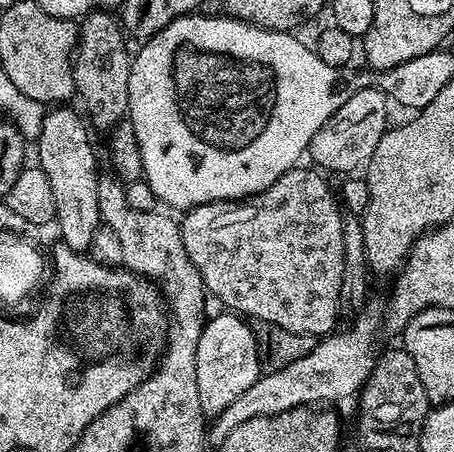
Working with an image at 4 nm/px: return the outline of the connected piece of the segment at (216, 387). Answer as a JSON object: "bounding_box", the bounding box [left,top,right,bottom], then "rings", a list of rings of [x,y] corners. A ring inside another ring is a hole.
{"bounding_box":[196,311,262,419],"rings":[[[220,311],[217,317],[209,316],[196,348],[198,367],[198,403],[202,403],[205,418],[211,419],[226,411],[242,391],[254,387],[262,375],[260,352],[252,334],[251,324],[232,311]]]}

